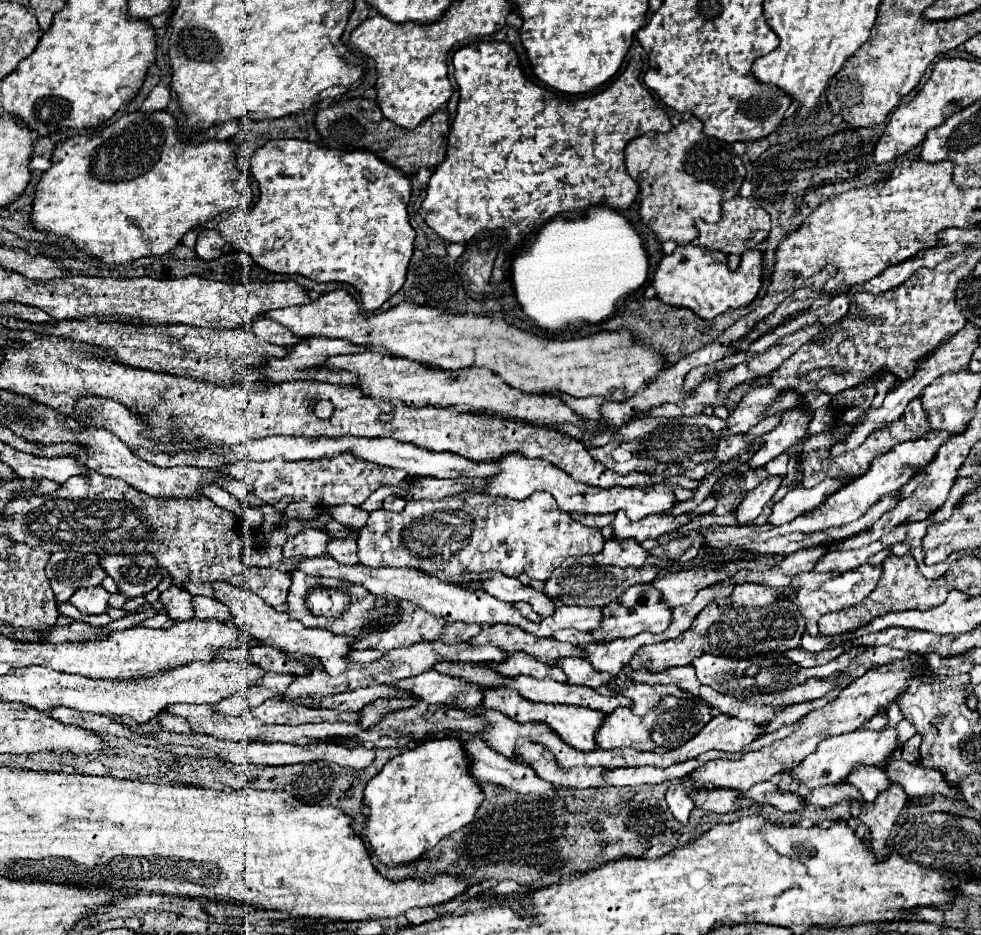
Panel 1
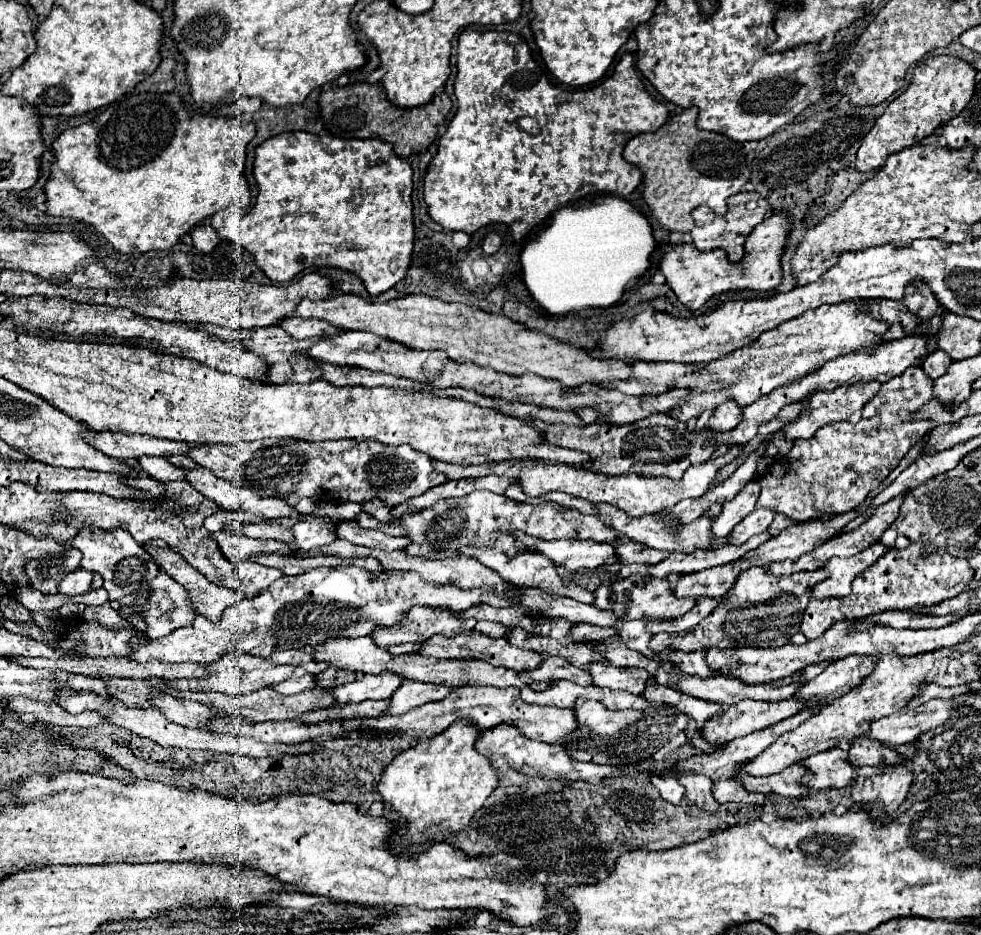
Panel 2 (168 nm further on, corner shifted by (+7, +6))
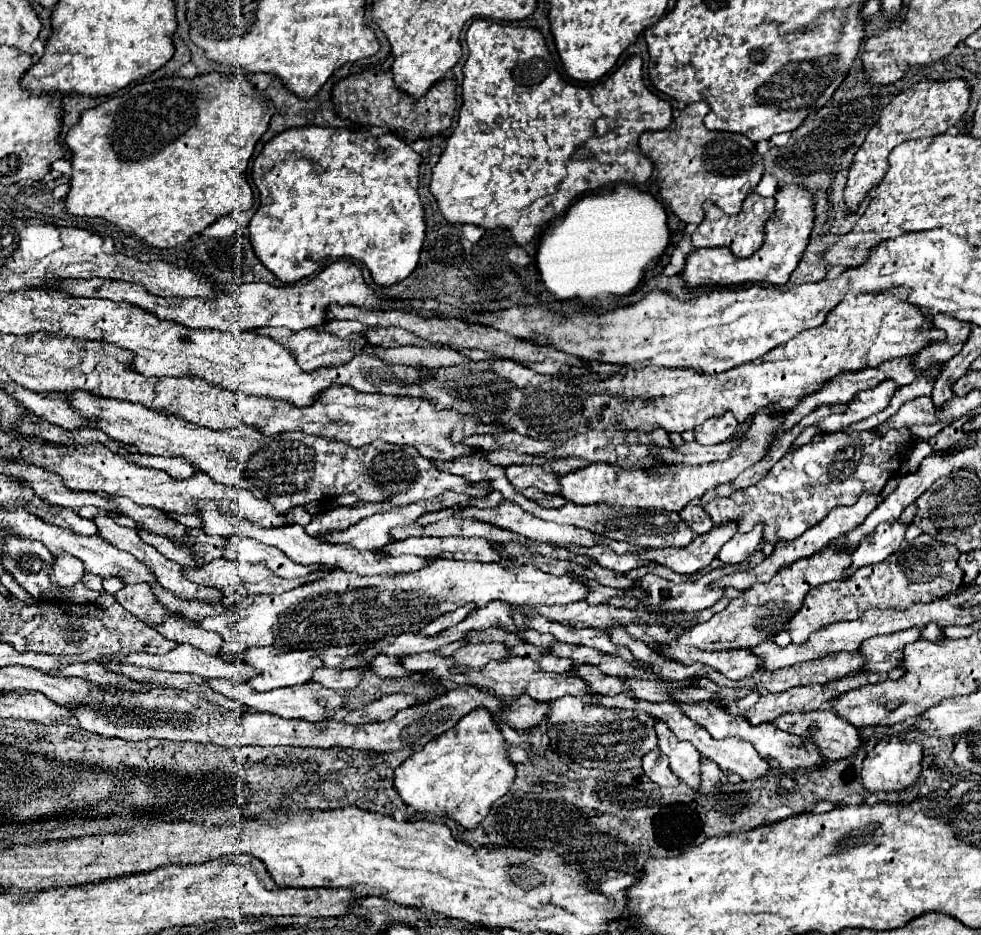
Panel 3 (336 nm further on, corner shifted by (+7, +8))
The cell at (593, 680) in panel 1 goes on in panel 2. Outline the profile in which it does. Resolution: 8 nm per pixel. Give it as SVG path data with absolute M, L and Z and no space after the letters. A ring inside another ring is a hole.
M590 662L586 670L592 676L592 684L616 688L616 690L628 690L632 694L642 694L648 672L640 668L614 668L606 662Z

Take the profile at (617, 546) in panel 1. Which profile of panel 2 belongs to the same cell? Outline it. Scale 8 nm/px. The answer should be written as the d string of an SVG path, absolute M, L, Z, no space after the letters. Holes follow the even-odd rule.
M516 534L524 546L532 546L540 554L554 560L554 564L564 564L568 572L578 570L580 566L596 568L602 564L620 564L620 558L614 552L614 544L610 542L536 542L536 538L528 538L526 534Z

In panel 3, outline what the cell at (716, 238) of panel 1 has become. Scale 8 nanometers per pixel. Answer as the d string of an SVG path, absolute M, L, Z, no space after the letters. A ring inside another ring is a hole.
M752 194L752 196L748 196L748 200L744 202L742 212L736 214L736 216L728 216L728 214L724 214L716 204L706 202L706 204L704 204L704 214L706 214L706 216L704 216L702 224L700 224L698 230L692 234L692 244L694 244L694 248L718 248L718 246L726 246L726 248L732 250L734 256L738 256L738 258L748 258L748 256L752 256L752 254L764 244L764 226L766 226L766 222L768 222L768 220L772 218L772 214L774 214L774 198L762 198L762 196L758 196L758 194ZM758 200L762 200L762 204L764 204L764 212L762 212L762 214L756 214L756 212L754 212L754 204L756 204Z

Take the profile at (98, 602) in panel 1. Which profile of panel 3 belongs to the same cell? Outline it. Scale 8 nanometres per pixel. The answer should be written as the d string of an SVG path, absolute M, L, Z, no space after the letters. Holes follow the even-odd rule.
M58 554L54 556L54 564L52 564L52 572L50 572L50 580L56 586L74 586L76 582L80 582L84 576L84 566L80 564L78 558L70 556L70 554Z

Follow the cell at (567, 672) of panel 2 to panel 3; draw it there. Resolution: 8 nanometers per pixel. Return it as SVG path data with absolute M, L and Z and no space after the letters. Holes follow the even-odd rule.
M582 664L570 674L576 674L580 678L584 678L592 686L594 692L604 694L604 696L614 696L614 694L620 694L620 692L628 692L628 686L624 684L622 678L608 676L608 674L600 672L600 668L596 668L596 666L584 666Z

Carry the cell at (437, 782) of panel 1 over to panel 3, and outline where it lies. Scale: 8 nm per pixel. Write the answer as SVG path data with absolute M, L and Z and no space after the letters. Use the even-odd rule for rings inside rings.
M476 708L454 728L444 732L444 736L430 740L424 750L414 752L396 768L396 790L400 798L418 812L448 816L472 830L486 818L492 804L510 790L516 778L516 768L504 744L492 714L486 708Z

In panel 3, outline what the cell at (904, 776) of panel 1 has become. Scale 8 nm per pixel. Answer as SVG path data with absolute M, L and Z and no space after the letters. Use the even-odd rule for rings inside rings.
M816 710L816 712L798 712L784 714L772 722L778 730L786 730L790 734L808 736L810 728L816 728L814 742L818 746L820 756L828 760L840 760L856 754L860 750L860 734L846 720L838 718L832 712Z

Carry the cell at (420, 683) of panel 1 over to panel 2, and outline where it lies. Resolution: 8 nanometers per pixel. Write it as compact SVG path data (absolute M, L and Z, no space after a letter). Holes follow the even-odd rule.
M392 672L374 674L374 676L364 674L362 678L358 678L350 684L334 688L332 692L336 692L336 702L340 702L340 706L344 706L348 702L384 700L384 698L388 698L388 694L392 694L392 690L396 690L396 686L400 686L400 682L404 682L404 676L392 674Z

